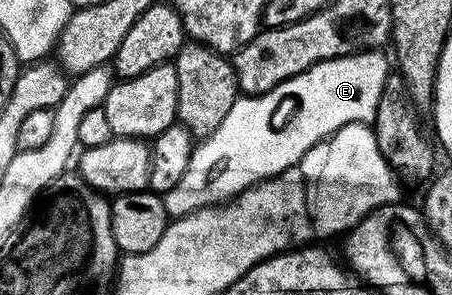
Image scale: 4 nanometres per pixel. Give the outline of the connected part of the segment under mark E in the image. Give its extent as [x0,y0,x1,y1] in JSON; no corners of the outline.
[164,50,391,217]

